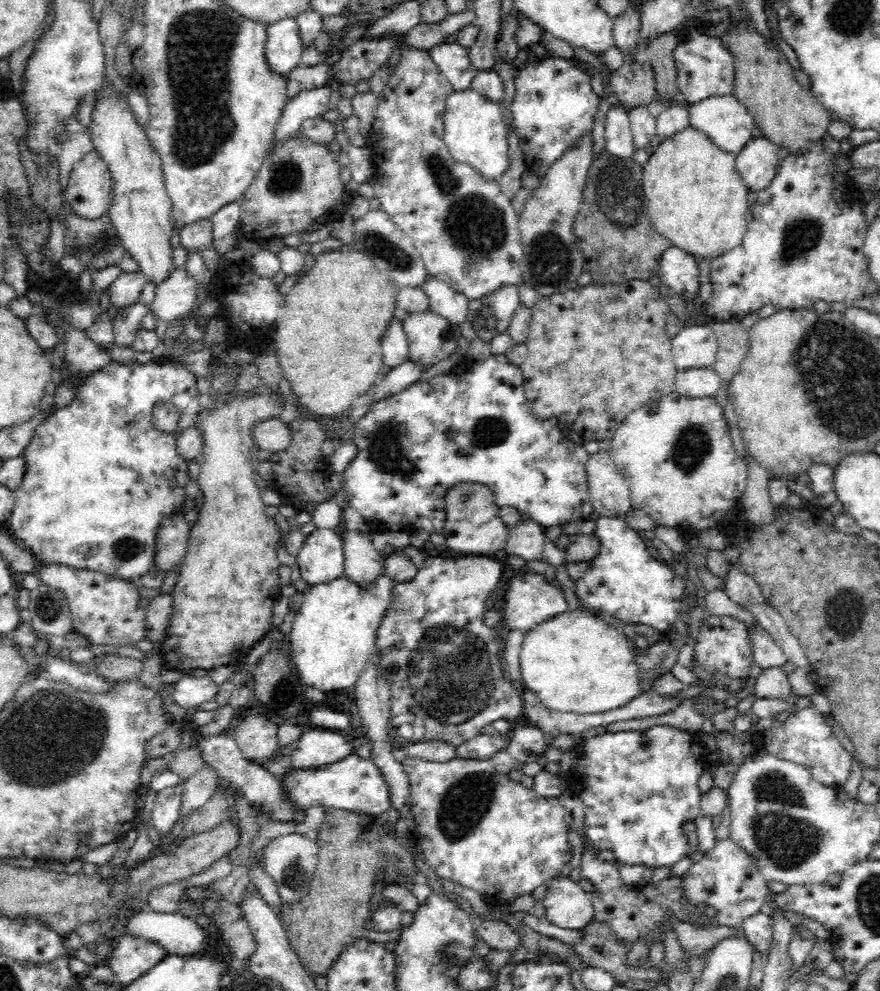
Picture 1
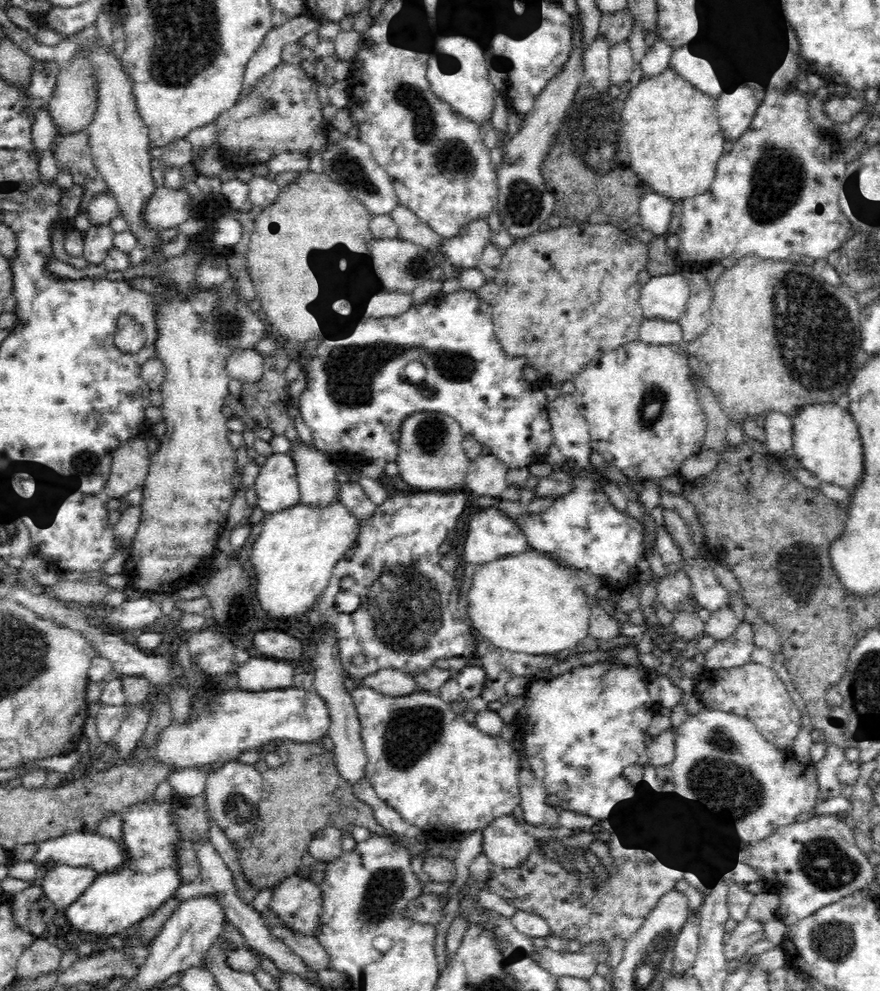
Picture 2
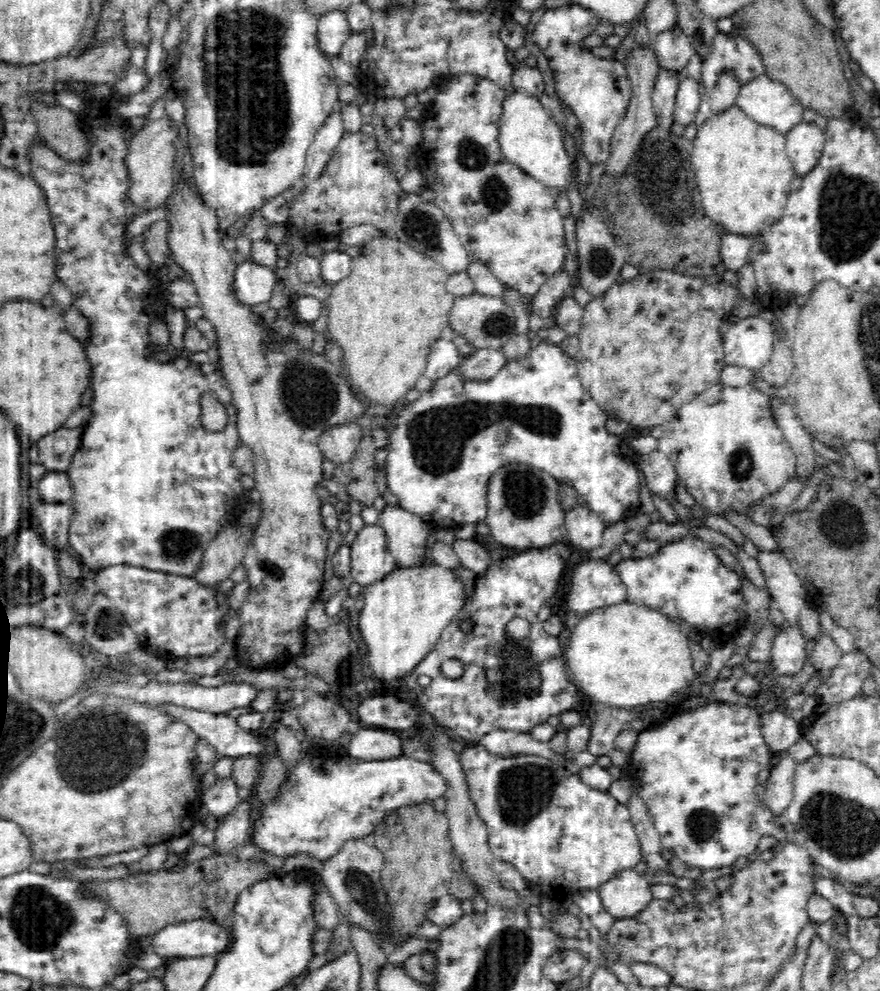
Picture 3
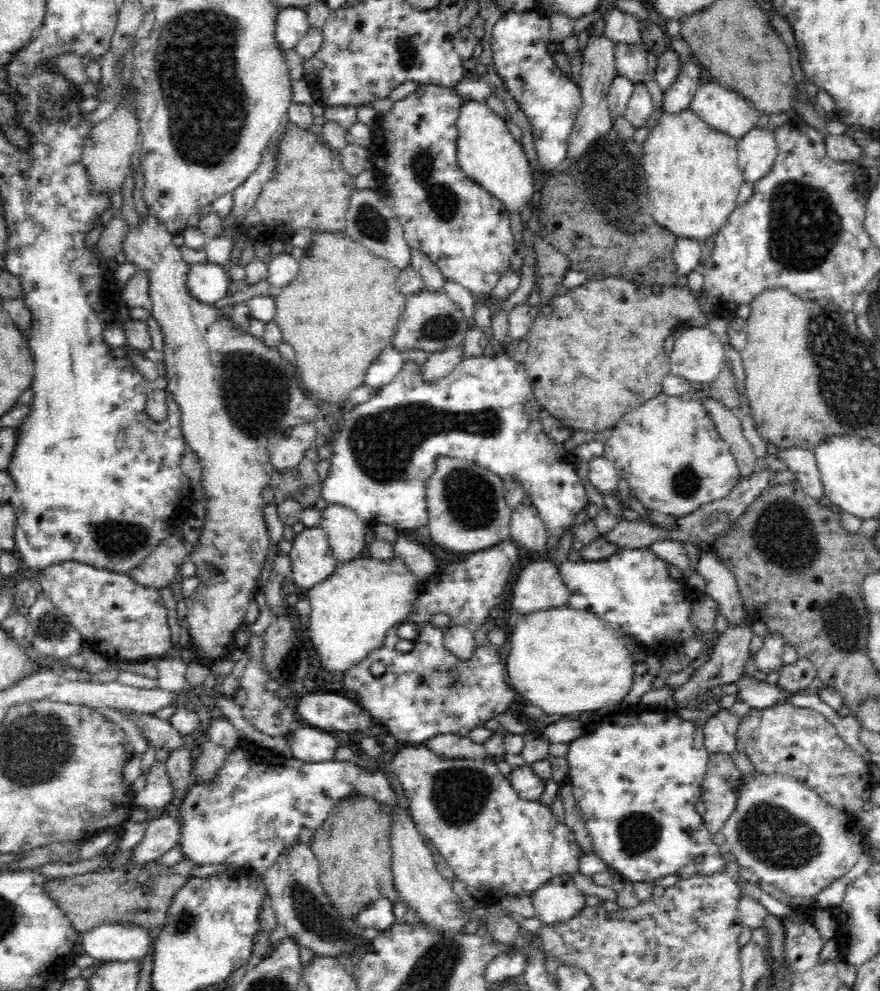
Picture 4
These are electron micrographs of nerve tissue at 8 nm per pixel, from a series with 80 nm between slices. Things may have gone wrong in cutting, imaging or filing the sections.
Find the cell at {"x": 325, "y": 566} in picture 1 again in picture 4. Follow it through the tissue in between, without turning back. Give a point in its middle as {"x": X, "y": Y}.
{"x": 311, "y": 560}

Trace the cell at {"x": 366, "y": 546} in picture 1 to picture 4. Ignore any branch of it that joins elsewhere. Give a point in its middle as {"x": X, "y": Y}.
{"x": 346, "y": 534}

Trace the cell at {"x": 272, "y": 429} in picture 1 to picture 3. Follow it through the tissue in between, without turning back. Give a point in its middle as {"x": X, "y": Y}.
{"x": 339, "y": 445}

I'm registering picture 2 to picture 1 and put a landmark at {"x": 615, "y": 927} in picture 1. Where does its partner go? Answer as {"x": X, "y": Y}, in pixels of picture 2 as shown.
{"x": 555, "y": 870}

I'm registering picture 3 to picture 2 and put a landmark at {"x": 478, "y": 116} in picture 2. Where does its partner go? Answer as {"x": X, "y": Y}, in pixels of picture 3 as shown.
{"x": 548, "y": 173}

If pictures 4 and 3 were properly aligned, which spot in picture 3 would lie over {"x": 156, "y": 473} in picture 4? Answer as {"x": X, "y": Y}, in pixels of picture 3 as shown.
{"x": 210, "y": 475}

